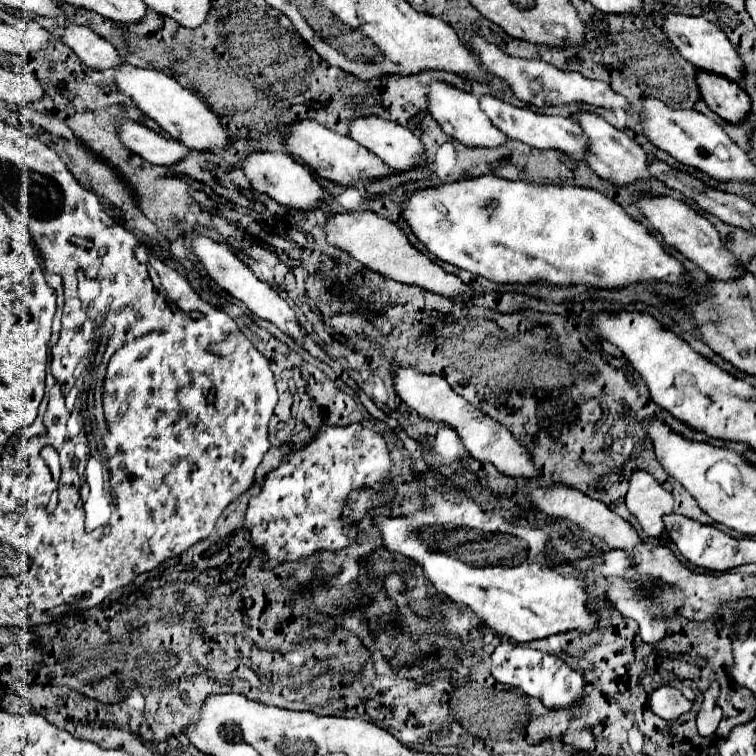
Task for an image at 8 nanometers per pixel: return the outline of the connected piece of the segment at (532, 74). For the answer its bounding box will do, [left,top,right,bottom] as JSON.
[468,33,628,109]

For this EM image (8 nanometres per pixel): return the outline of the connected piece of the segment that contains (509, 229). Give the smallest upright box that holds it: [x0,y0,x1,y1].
[402,175,684,289]

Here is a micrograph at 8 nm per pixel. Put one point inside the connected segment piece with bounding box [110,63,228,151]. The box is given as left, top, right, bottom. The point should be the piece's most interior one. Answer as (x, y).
(181, 113)

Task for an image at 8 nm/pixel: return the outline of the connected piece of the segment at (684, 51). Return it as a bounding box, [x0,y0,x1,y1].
[662,13,744,83]

